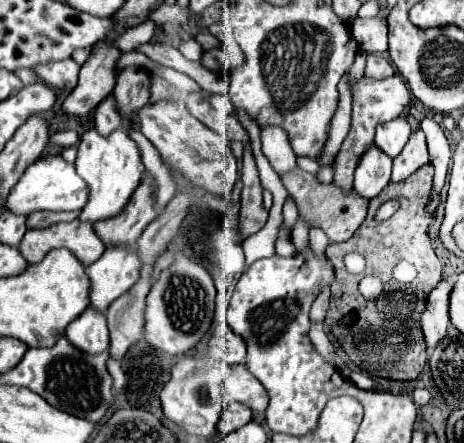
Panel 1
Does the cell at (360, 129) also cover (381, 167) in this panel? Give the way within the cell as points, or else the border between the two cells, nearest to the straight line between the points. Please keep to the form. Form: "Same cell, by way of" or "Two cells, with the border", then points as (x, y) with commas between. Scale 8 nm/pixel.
Two cells, with the border (352, 188), (354, 172), (356, 166), (358, 166), (358, 160), (362, 158), (363, 153), (374, 142)

